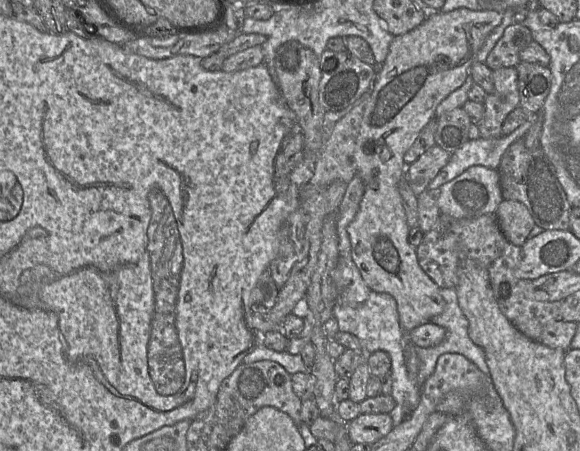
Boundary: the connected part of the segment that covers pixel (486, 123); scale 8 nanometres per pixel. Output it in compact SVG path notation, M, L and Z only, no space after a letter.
M515 67L493 70L492 77L494 90L487 94L483 103L484 116L476 125L482 139L502 137L504 120L520 105L518 74Z

